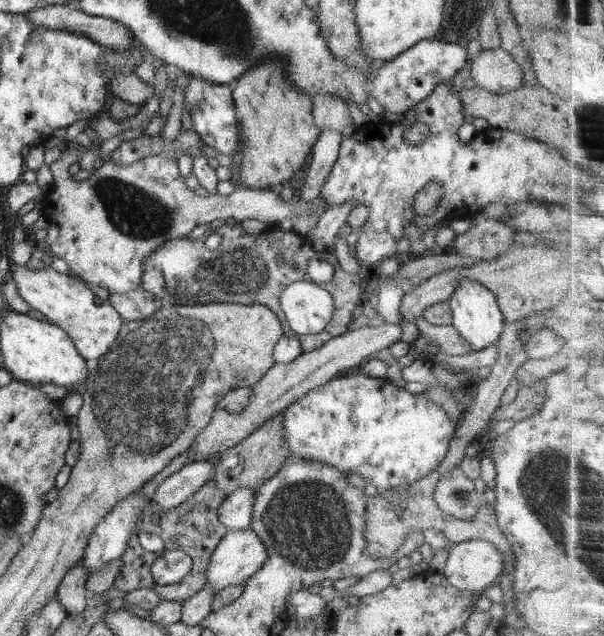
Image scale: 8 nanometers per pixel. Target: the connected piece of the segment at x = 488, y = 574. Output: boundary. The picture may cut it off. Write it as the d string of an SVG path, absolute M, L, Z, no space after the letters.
M473 539L462 541L449 549L444 575L447 581L457 589L467 590L471 593L481 591L491 585L497 584L497 576L503 571L503 555L488 541Z

